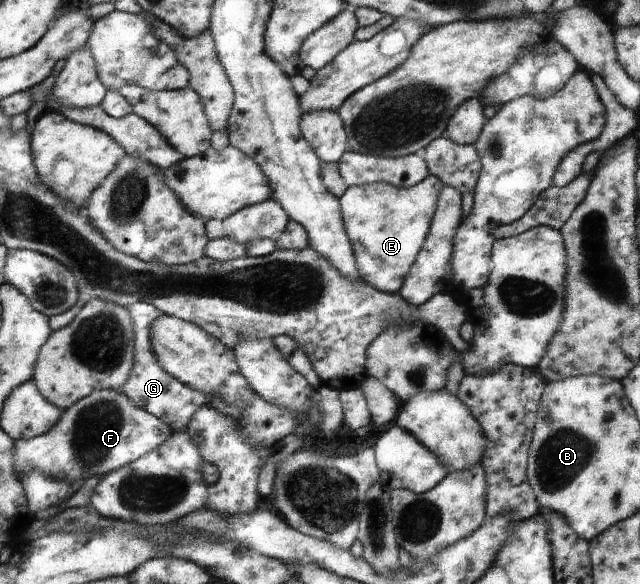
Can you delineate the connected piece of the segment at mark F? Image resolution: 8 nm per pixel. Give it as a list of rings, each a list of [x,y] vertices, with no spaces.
[[[96,389],[63,410],[62,418],[50,431],[32,440],[17,440],[16,468],[22,480],[23,475],[32,470],[68,480],[72,484],[102,479],[104,475],[118,471],[120,467],[159,448],[172,434],[171,425],[164,424],[159,417],[132,404],[126,394],[114,389]]]

